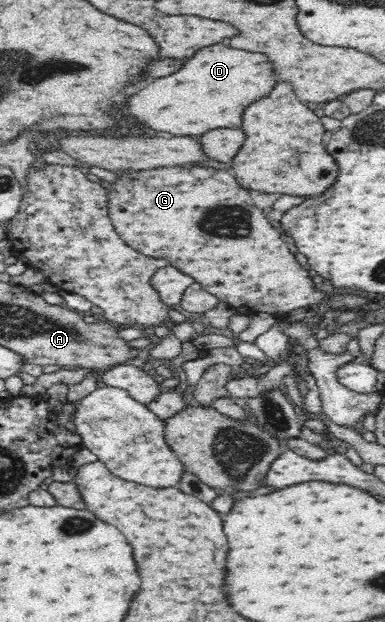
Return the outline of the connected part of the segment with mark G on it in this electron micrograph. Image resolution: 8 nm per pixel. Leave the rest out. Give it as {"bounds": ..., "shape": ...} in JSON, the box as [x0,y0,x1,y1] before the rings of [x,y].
{"bounds":[104,164,323,317],"shape":[[[188,164],[188,167],[158,165],[146,170],[120,169],[113,173],[114,179],[110,181],[110,187],[108,189],[104,188],[108,202],[108,221],[114,226],[114,230],[116,230],[120,239],[135,252],[152,259],[165,259],[170,266],[192,278],[208,293],[216,296],[219,300],[222,299],[225,304],[232,308],[250,314],[263,311],[275,317],[284,317],[294,309],[309,307],[314,303],[318,304],[323,299],[323,293],[313,288],[312,279],[308,276],[308,272],[305,271],[302,265],[298,264],[296,258],[288,249],[288,243],[282,239],[280,231],[268,222],[265,211],[254,204],[252,197],[246,191],[247,189],[237,182],[234,173],[228,173],[224,169],[214,169],[214,167],[198,167],[196,164]]]}

